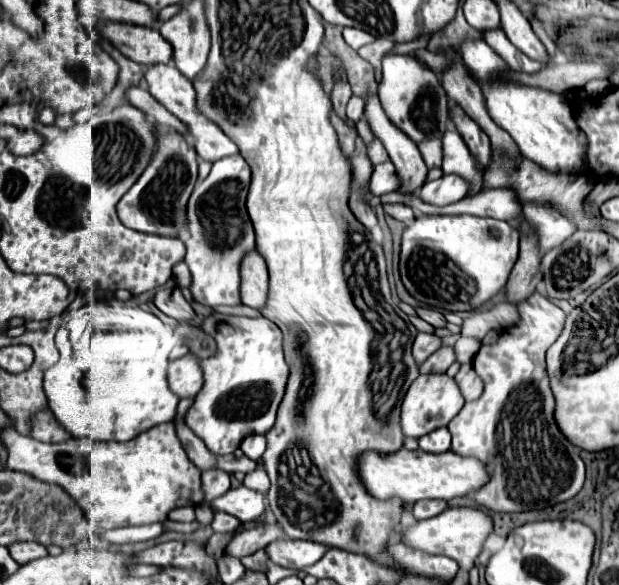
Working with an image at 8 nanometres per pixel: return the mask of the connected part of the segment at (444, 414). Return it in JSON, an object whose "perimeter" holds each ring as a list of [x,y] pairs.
{"perimeter":[[[428,373],[420,375],[408,389],[404,403],[402,403],[402,429],[406,437],[422,437],[438,427],[450,423],[450,419],[462,409],[464,397],[452,377],[446,373]]]}

